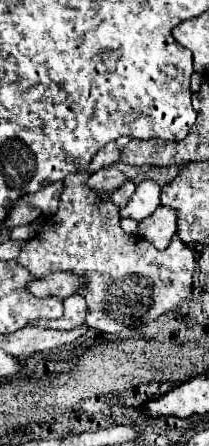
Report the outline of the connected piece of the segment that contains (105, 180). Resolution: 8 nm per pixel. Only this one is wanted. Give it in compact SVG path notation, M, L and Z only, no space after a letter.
M104 166L98 172L94 172L88 180L88 184L92 184L92 188L96 188L104 198L110 198L110 194L124 182L126 176L120 172L118 166Z

